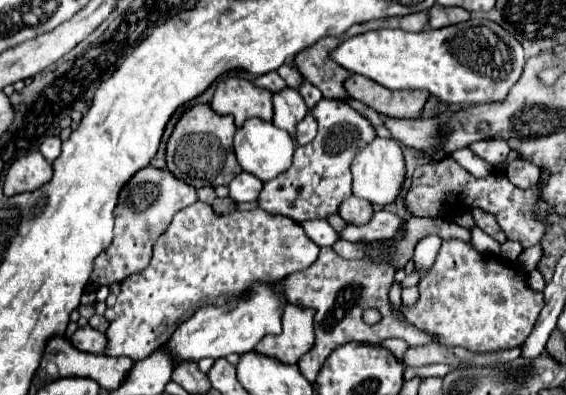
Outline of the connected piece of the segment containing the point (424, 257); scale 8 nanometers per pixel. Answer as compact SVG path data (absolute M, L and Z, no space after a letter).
M425 236L417 242L417 248L415 248L415 254L413 254L413 260L415 260L415 266L421 268L421 272L425 274L433 262L435 262L435 256L441 248L441 238L439 236Z

